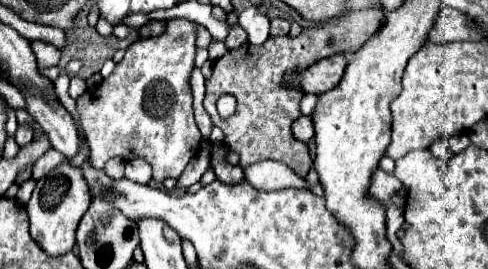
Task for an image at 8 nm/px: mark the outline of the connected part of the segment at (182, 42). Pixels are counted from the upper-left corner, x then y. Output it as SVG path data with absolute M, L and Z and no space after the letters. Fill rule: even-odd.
M184 17L166 21L162 35L134 41L110 77L76 99L80 123L92 151L92 167L104 169L104 163L112 157L124 161L142 157L152 165L156 183L182 175L202 141L194 123L190 89L196 29L196 23Z

